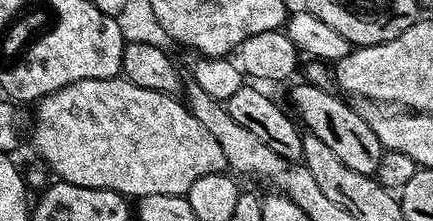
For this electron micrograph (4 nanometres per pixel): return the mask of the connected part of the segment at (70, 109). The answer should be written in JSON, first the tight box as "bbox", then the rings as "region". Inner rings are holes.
{"bbox":[29,76,228,198],"region":[[[114,76],[108,80],[73,82],[53,94],[49,94],[44,100],[38,101],[34,105],[35,129],[32,132],[30,129],[29,140],[31,136],[31,144],[35,147],[36,154],[40,156],[36,157],[54,175],[56,172],[59,175],[56,177],[62,183],[72,184],[73,186],[85,186],[86,188],[113,190],[128,198],[138,198],[140,196],[148,196],[149,194],[177,194],[178,196],[186,196],[189,186],[193,186],[193,182],[197,182],[197,178],[205,178],[205,174],[226,173],[228,166],[225,153],[221,150],[221,146],[217,146],[217,138],[213,138],[213,134],[209,134],[209,130],[205,130],[205,126],[201,126],[201,122],[197,122],[197,118],[193,118],[193,114],[187,109],[186,103],[182,99],[175,99],[179,98],[165,92],[158,92],[157,90],[145,90],[145,86],[137,86],[133,82],[129,82],[126,78],[120,78],[119,76]]]}

